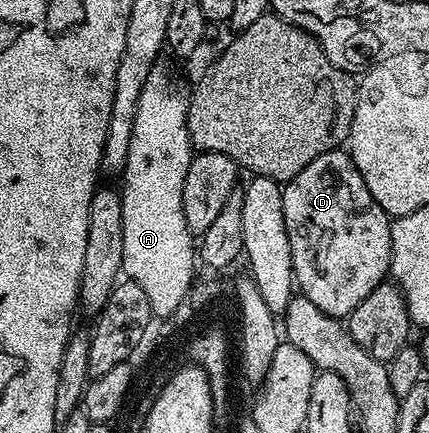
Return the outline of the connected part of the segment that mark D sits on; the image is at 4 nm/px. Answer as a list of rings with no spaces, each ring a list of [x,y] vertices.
[[[336,149],[329,153],[321,153],[297,177],[293,177],[283,187],[283,216],[285,229],[289,233],[289,249],[295,283],[298,290],[317,309],[326,315],[346,317],[377,289],[379,283],[388,278],[391,270],[391,224],[392,220],[373,201],[373,193],[365,185],[355,162],[346,150]]]

